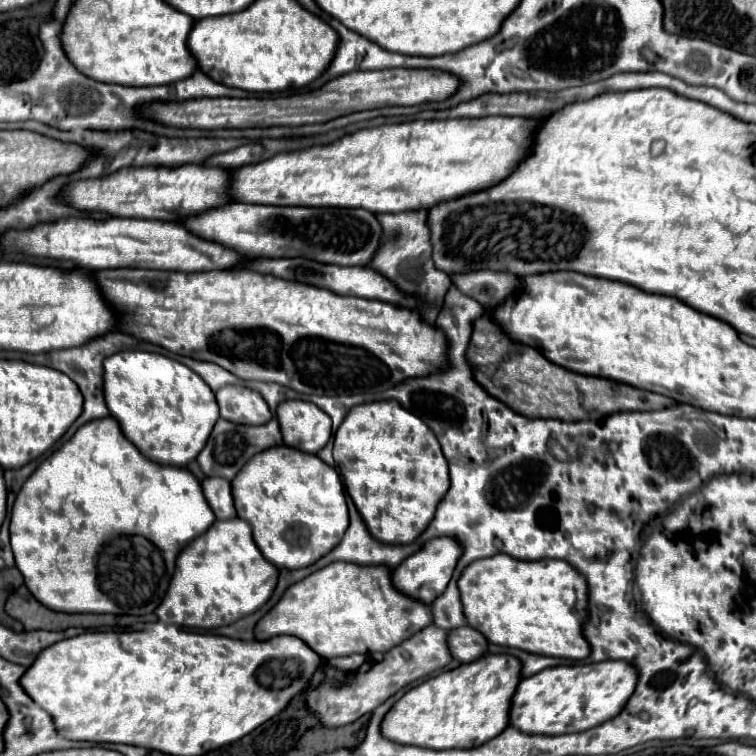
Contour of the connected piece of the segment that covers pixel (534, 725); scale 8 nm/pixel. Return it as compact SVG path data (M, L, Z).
M605 660L595 664L571 664L571 666L555 666L545 668L535 676L523 678L511 698L511 712L509 712L509 726L525 732L525 734L543 734L543 736L557 736L569 732L583 732L587 728L599 726L605 720L611 720L621 712L629 696L633 694L637 684L637 670L623 662L623 660Z

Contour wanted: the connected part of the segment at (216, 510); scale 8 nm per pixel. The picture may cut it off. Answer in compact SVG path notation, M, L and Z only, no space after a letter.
M205 478L201 482L203 494L217 520L235 518L235 506L231 498L231 484L225 478Z

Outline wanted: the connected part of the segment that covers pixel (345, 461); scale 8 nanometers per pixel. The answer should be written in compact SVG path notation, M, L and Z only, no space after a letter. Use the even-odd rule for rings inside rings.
M381 400L351 408L333 436L333 458L335 468L343 476L347 494L357 506L367 530L385 544L411 544L429 526L439 500L449 490L449 468L435 434L397 400Z

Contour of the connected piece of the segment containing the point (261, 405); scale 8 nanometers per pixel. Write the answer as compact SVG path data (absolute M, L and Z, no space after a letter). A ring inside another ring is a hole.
M223 386L215 392L221 418L237 424L265 424L271 418L267 402L259 392L245 386Z

